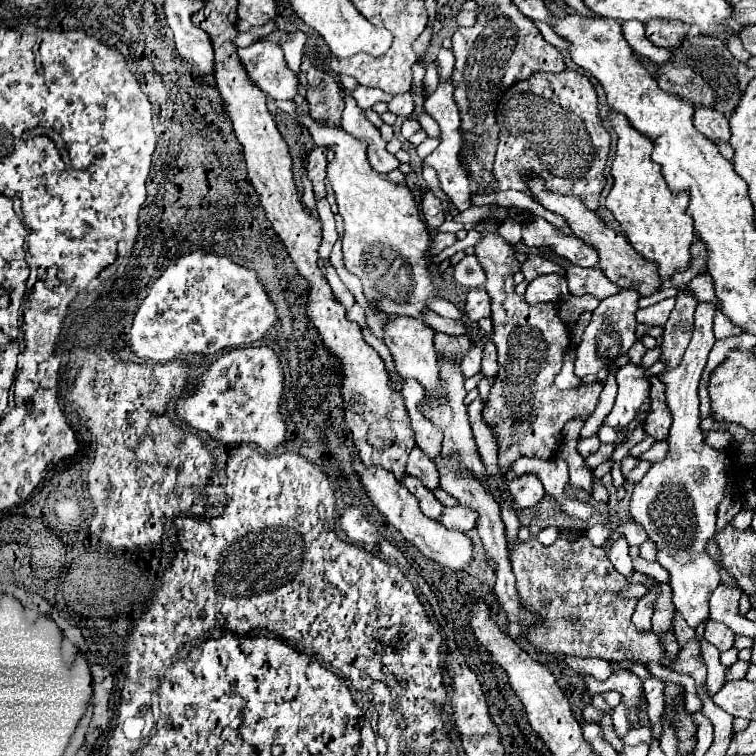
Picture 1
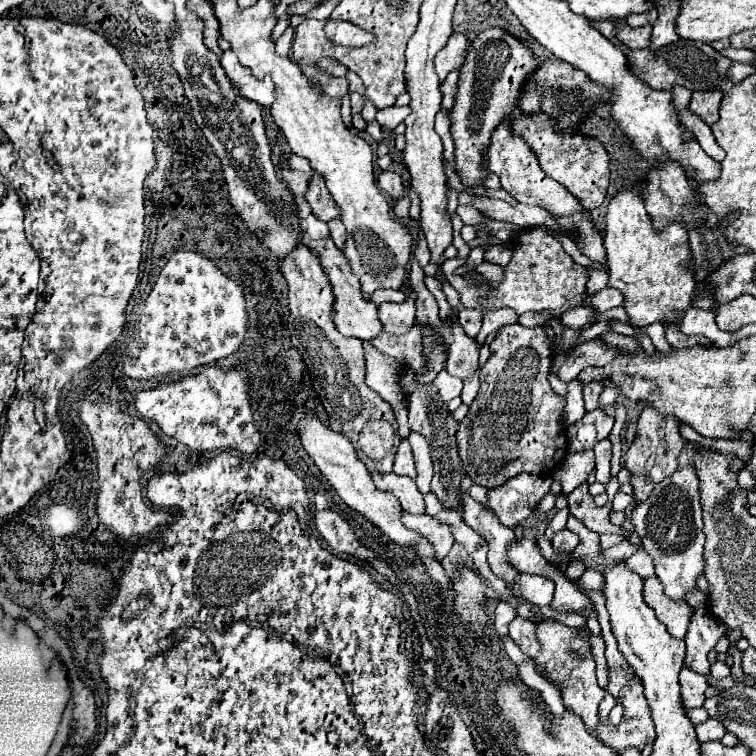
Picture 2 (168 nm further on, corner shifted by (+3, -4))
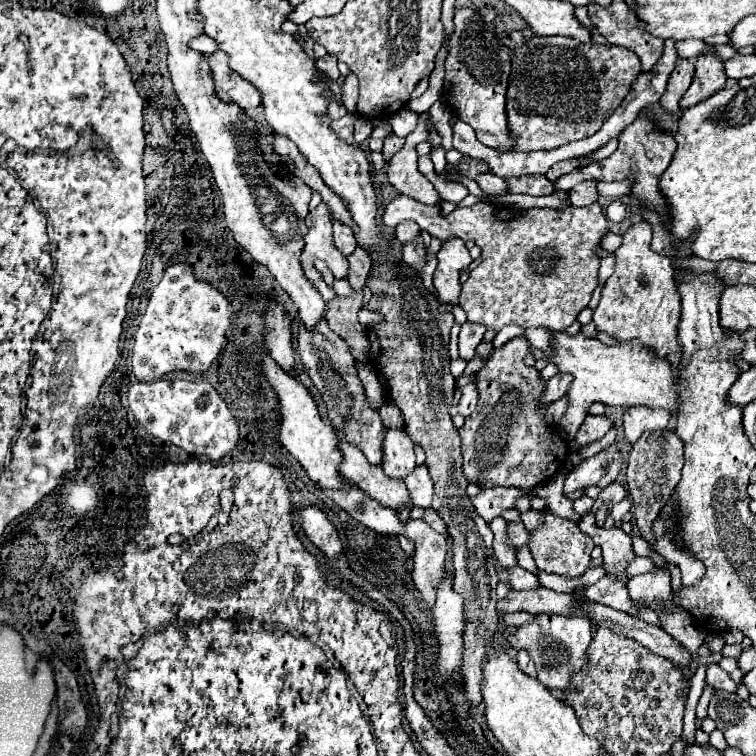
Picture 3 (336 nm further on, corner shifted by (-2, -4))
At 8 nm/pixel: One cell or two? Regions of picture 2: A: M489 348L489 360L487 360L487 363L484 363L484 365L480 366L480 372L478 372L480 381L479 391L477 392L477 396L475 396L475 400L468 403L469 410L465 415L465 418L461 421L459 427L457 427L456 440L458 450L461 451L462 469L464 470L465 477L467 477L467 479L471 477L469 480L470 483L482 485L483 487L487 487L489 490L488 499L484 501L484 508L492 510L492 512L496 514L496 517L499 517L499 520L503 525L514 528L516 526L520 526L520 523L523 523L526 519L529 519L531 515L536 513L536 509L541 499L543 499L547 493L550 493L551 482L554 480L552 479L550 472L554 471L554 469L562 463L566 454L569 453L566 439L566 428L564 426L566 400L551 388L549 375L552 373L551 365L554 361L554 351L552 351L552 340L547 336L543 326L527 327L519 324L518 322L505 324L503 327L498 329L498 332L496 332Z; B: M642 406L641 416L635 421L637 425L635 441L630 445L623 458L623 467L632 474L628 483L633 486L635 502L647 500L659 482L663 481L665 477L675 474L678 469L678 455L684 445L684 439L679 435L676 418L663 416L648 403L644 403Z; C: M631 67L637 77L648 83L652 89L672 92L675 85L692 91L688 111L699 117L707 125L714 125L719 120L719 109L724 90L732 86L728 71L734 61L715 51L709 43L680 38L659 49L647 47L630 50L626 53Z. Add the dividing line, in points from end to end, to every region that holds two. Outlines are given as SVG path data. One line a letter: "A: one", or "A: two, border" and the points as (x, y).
A: two, border (549, 474), (536, 475), (523, 471), (489, 490)
B: one
C: two, border (723, 91), (712, 89), (692, 92)

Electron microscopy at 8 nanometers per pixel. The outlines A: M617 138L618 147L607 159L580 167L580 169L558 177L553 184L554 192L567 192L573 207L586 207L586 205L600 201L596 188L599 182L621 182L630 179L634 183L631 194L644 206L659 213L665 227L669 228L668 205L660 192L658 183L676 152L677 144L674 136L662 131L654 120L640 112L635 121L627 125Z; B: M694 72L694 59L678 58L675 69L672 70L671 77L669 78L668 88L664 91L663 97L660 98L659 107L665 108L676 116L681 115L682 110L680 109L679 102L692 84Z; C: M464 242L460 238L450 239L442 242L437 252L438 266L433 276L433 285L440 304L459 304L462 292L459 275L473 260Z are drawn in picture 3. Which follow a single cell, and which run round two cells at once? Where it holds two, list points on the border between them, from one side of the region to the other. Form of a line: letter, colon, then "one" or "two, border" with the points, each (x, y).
A: two, border (598, 182), (594, 179), (584, 179), (567, 192)
B: one
C: one

